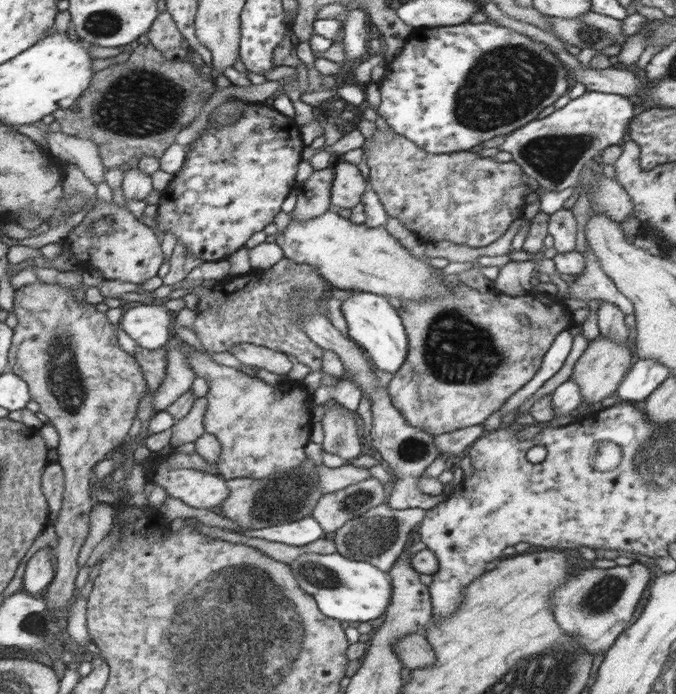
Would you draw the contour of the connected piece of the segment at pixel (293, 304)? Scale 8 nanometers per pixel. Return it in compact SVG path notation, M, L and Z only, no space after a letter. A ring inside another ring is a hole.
M285 257L270 269L254 269L244 276L228 278L225 281L205 284L203 281L185 280L173 286L175 290L187 288L198 297L193 327L202 347L207 352L231 352L235 346L249 343L293 355L301 363L309 366L311 371L321 370L323 348L309 337L309 331L305 330L305 321L303 321L305 314L321 310L321 302L325 302L327 298L333 298L334 284L325 278L321 269L311 264L297 263Z

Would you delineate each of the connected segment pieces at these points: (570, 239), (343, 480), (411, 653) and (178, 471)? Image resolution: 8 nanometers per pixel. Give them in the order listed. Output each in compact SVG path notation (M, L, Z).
M557 210L548 216L547 234L552 236L552 247L557 254L573 251L575 248L576 224L570 210Z
M351 464L336 468L320 465L319 476L321 476L321 488L325 493L337 492L349 484L355 484L371 477L367 468L355 467Z
M422 632L401 635L391 645L397 654L397 659L400 659L409 670L415 667L429 667L435 661L432 647Z
M165 459L159 463L150 477L157 486L162 486L171 498L178 498L195 508L213 508L227 501L231 490L228 480L215 473L177 468Z

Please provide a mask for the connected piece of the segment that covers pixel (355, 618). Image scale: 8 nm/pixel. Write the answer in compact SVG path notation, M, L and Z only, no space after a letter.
M303 554L290 563L296 580L316 598L321 612L339 622L367 622L379 618L389 603L391 586L387 573L368 564L333 554Z

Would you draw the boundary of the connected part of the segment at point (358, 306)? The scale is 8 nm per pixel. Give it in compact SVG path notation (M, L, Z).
M348 290L349 296L341 299L341 316L343 316L347 334L363 349L377 370L395 374L404 364L407 355L407 337L397 311L389 305L387 298L363 291Z

